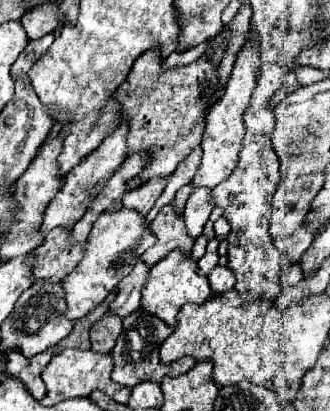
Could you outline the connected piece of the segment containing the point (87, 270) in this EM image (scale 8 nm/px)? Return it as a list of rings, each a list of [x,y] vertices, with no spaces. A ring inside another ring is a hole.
[[[120,209],[116,213],[104,213],[102,217],[98,217],[92,223],[90,235],[86,239],[84,257],[80,259],[76,269],[68,273],[62,281],[64,299],[66,299],[64,317],[76,321],[88,315],[114,291],[118,281],[126,277],[132,271],[132,267],[138,263],[136,259],[152,245],[154,245],[154,235],[148,231],[148,225],[144,225],[144,215],[136,211]]]

